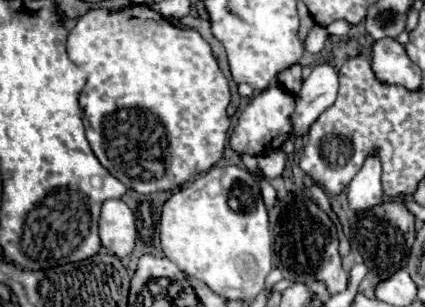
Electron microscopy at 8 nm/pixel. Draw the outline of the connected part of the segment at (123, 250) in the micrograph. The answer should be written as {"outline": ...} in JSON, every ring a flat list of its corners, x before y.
{"outline":[[110,199,102,205,100,213,100,241,118,259,134,251,136,223,134,213,120,199]]}

